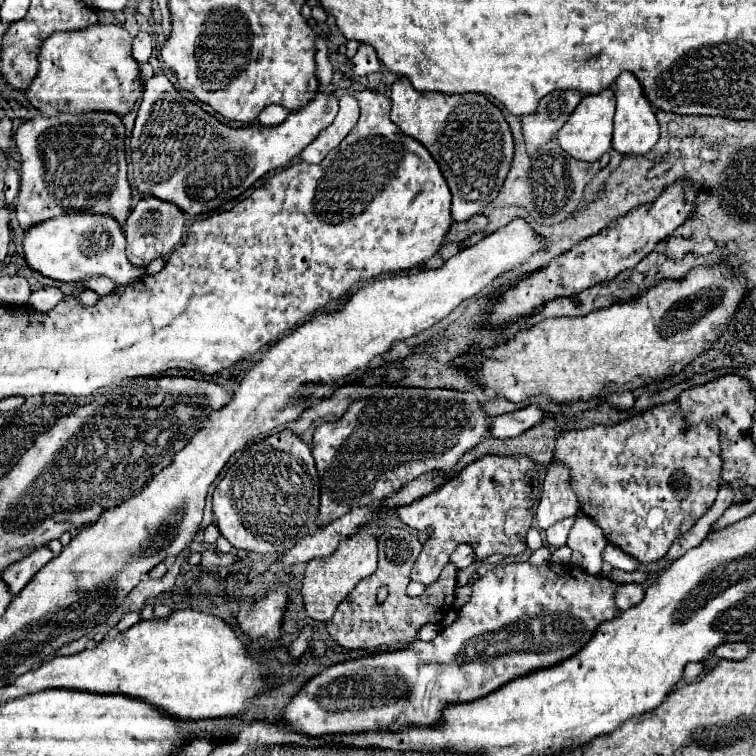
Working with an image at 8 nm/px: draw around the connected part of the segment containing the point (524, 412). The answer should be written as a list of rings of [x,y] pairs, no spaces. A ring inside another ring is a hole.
[[[528,406],[510,414],[500,414],[490,420],[490,436],[492,438],[516,438],[518,434],[526,432],[528,428],[536,426],[544,418],[542,410],[536,406]]]

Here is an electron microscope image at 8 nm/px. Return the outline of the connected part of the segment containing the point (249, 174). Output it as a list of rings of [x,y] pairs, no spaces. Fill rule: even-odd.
[[[154,74],[144,86],[130,138],[136,188],[176,204],[182,212],[192,216],[220,210],[224,202],[242,196],[270,170],[290,164],[332,124],[336,114],[336,96],[316,94],[304,110],[290,112],[278,126],[254,124],[248,128],[228,128],[194,102],[182,98],[166,76]]]

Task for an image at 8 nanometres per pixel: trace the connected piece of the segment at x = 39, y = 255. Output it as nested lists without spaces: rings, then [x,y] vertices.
[[[70,212],[48,218],[24,230],[22,246],[26,264],[56,282],[84,282],[94,276],[108,276],[116,282],[116,286],[124,286],[144,276],[144,268],[132,266],[126,258],[124,230],[110,216],[102,214]]]

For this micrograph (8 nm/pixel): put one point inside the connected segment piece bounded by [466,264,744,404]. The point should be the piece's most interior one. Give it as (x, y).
(628, 345)

